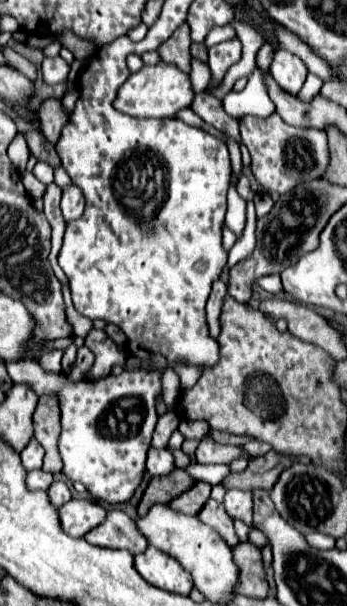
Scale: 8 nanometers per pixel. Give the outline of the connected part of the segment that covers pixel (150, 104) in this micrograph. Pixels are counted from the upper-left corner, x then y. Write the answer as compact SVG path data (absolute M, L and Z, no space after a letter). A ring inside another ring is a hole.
M157 63L155 67L141 67L137 73L129 75L127 83L119 87L119 93L113 101L115 109L121 113L127 113L131 117L175 117L179 109L189 107L193 101L191 81L185 73L175 69L175 65Z

